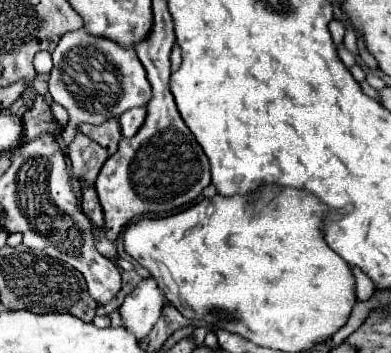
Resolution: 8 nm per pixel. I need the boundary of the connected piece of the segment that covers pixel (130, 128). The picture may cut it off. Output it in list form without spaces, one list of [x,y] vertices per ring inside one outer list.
[[[132,108],[120,116],[120,128],[124,138],[132,138],[146,118],[146,108]]]

